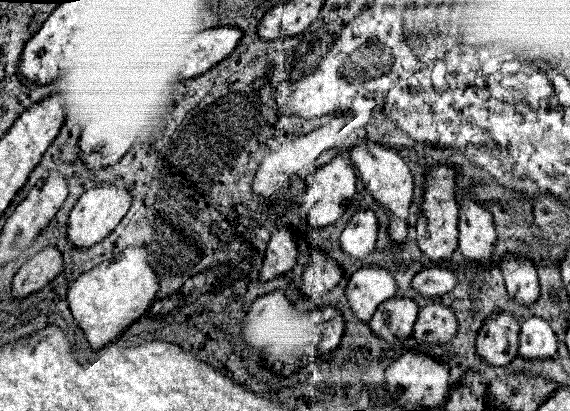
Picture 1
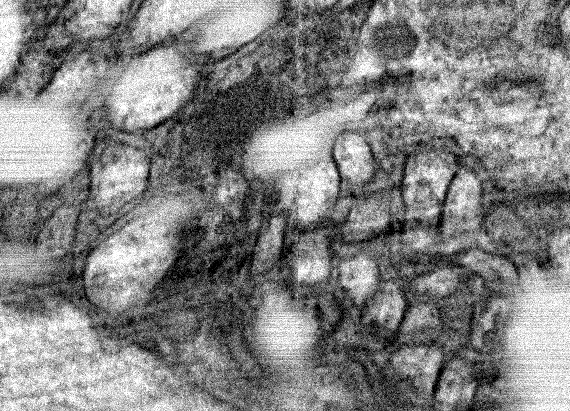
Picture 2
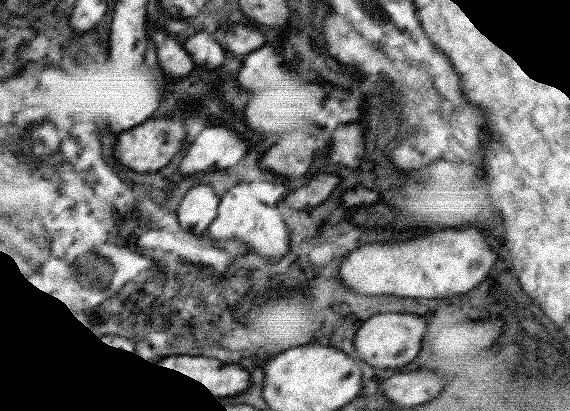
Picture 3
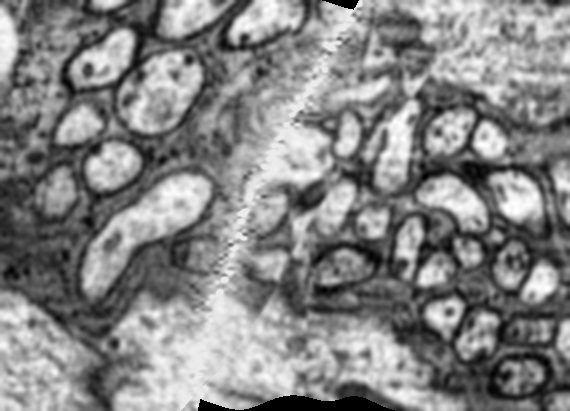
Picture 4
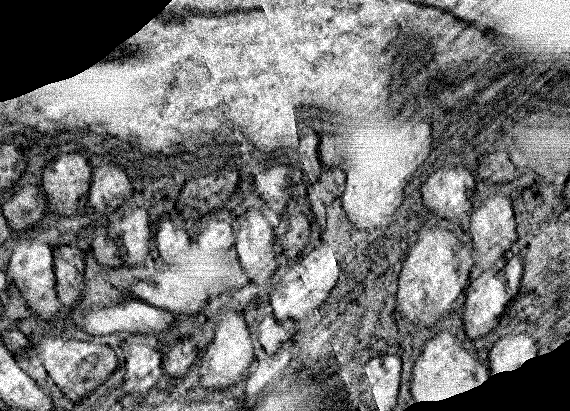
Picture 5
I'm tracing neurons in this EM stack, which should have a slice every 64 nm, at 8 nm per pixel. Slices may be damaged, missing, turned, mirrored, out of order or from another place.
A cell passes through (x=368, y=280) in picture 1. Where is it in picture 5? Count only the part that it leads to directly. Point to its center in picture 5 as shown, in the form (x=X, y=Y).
(x=214, y=242)

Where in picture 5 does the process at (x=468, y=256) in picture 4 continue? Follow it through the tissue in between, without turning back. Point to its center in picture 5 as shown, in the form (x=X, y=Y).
(x=105, y=252)

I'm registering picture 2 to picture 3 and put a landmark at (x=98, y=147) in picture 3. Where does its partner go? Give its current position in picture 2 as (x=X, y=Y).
(x=468, y=136)

